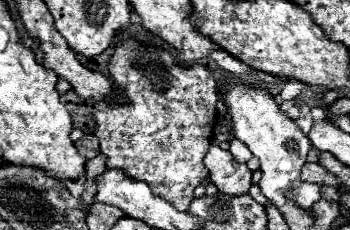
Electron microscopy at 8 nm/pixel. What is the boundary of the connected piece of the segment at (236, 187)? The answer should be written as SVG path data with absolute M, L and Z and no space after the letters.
M210 144L204 156L204 164L210 172L210 180L216 184L220 192L230 196L248 192L252 184L252 172L246 164L236 162L228 150L220 148L218 144Z

